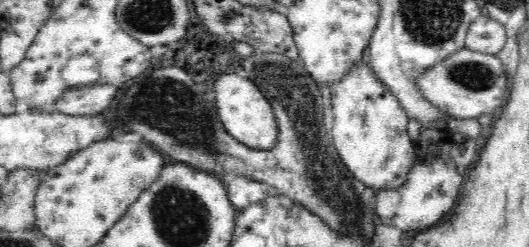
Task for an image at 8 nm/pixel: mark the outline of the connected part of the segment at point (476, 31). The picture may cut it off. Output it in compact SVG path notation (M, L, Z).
M481 16L473 22L466 34L464 48L495 55L505 47L507 28L489 16Z

